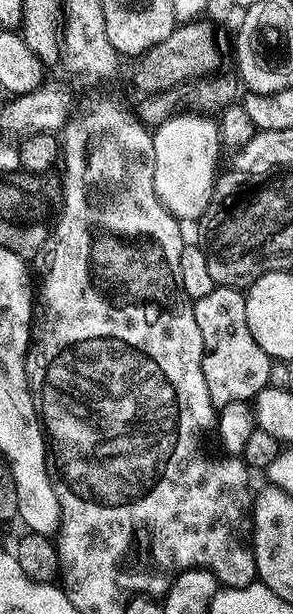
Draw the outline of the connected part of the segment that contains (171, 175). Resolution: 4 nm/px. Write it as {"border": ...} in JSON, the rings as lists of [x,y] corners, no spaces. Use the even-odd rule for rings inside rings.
{"border":[[[182,110],[153,129],[154,185],[160,202],[179,221],[205,217],[214,197],[220,141],[218,120],[194,110]]]}

